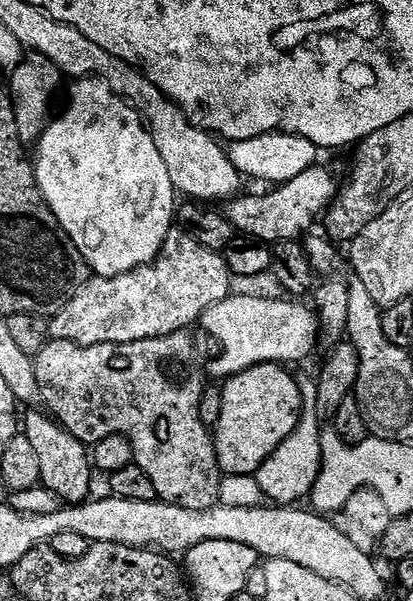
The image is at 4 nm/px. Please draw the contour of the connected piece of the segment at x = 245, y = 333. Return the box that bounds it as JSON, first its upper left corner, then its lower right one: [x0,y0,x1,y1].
[199,296,319,379]

